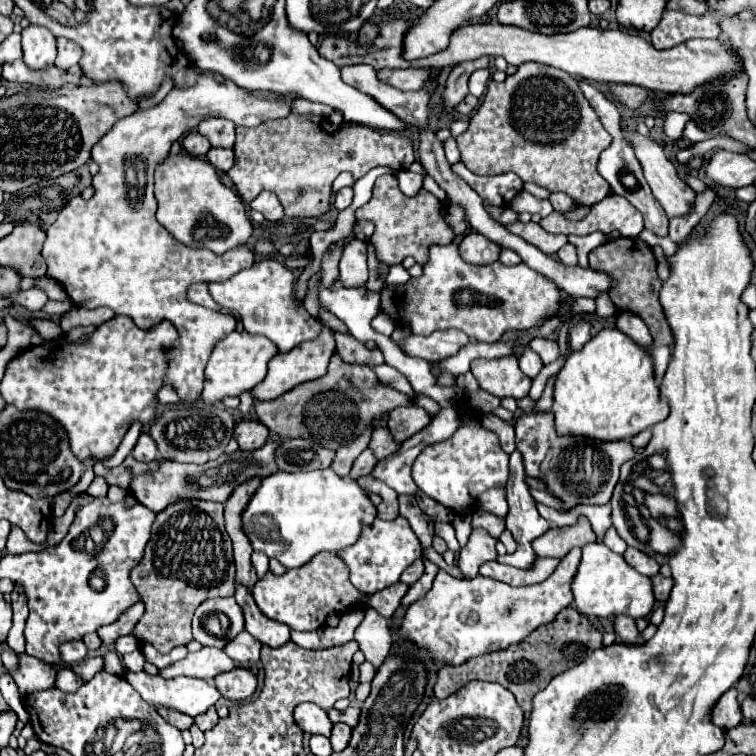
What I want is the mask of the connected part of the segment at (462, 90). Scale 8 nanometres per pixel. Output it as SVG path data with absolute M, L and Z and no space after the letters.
M480 57L476 61L460 63L452 67L444 89L444 109L448 113L454 113L454 107L468 95L468 77L476 69L486 69L486 67L488 67L488 57Z

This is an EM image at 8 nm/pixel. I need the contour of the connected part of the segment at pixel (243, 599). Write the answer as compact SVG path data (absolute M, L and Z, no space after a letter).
M236 583L236 591L234 597L238 601L238 605L244 611L244 619L246 619L246 631L256 637L260 643L270 645L270 647L282 647L284 643L290 641L290 627L272 621L270 617L266 617L258 605L252 599L252 593L248 591L246 585Z

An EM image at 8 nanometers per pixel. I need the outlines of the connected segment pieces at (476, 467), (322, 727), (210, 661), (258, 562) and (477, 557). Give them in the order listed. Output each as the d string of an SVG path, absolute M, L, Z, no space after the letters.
M466 399L464 403L456 403L456 411L462 419L462 427L448 441L432 443L424 449L414 461L412 477L428 497L434 497L452 511L462 511L472 507L478 495L486 489L504 485L508 481L508 455L500 449L496 433L486 431L480 425L476 411Z
M314 703L298 705L294 711L294 719L306 733L326 735L326 737L330 737L330 733L332 733L332 721L328 717L328 711L324 711L322 707L318 707Z
M202 647L196 653L188 653L184 659L160 669L160 677L172 679L178 675L186 677L198 677L204 681L212 681L218 673L226 673L234 669L234 661L220 649L214 647Z
M254 551L254 553L252 553L252 565L254 565L256 573L262 577L262 575L268 571L268 557L266 557L264 553Z
M474 529L470 535L470 541L460 551L458 567L465 578L472 579L479 575L482 563L496 559L496 537L492 537L484 529Z

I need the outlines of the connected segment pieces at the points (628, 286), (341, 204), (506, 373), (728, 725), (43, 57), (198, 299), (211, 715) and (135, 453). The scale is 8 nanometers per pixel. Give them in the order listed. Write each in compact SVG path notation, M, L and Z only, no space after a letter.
M614 239L608 241L600 247L596 247L590 253L590 267L602 269L610 275L614 275L614 291L610 291L610 299L616 307L628 309L644 319L644 323L650 329L650 335L656 345L674 345L674 335L672 329L664 317L662 305L658 301L658 291L662 287L662 281L658 279L656 273L656 257L652 249L642 241L642 239Z
M344 187L344 189L340 189L338 193L336 193L336 199L334 199L334 207L336 209L346 209L350 203L352 203L352 197L354 197L354 191L352 191L352 187Z
M514 355L506 359L478 359L472 363L472 375L480 387L496 397L526 397L532 385L532 379L526 377Z
M730 689L728 695L722 695L720 703L714 707L712 723L724 731L738 727L742 723L742 709L740 709L740 703L736 699L736 689Z
M28 25L22 29L24 63L30 69L46 69L56 59L56 37L42 25Z
M196 283L194 287L190 287L188 295L190 295L190 301L194 301L194 303L198 303L198 305L206 307L206 309L220 311L220 305L212 299L212 295L210 295L210 291L208 291L208 285L206 285L206 283Z
M210 707L210 711L206 711L206 713L202 713L202 715L198 715L198 717L194 717L194 723L202 729L202 731L208 731L208 729L212 729L216 723L218 723L218 713L216 713L216 709L214 707Z
M142 433L142 435L140 435L136 447L132 449L132 457L134 457L136 461L144 461L144 463L150 463L150 461L154 461L154 459L158 457L156 443L154 443L154 439L150 439L148 433Z

